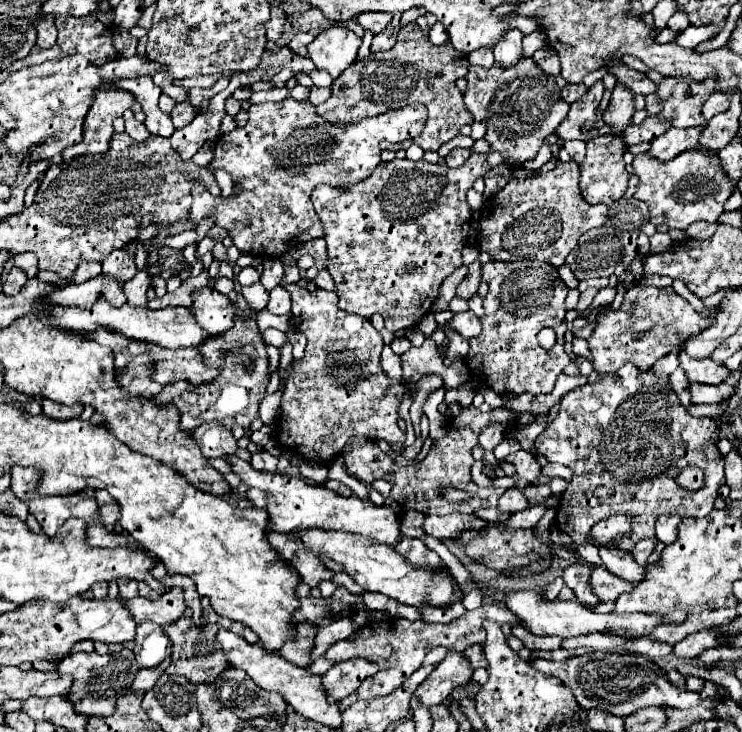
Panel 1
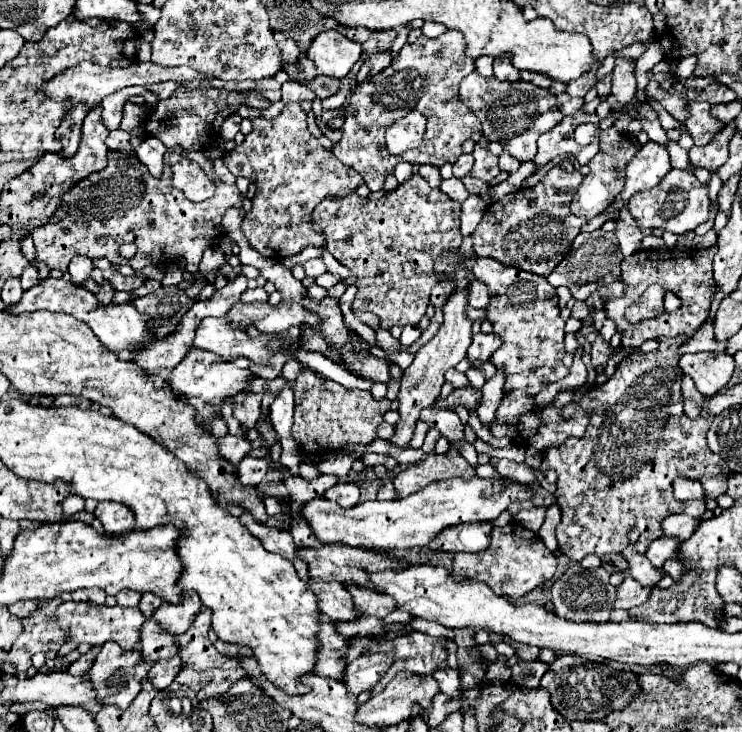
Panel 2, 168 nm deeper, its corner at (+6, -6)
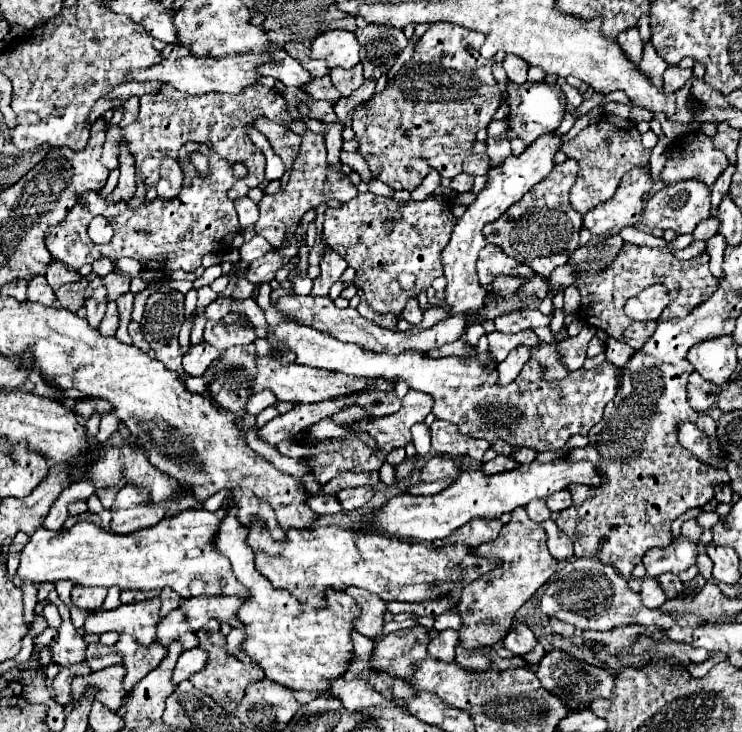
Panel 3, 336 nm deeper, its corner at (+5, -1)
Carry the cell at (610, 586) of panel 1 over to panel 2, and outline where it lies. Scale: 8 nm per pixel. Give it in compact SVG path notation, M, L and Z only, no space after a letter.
M627 577L623 583L619 583L615 587L615 595L617 595L617 599L613 603L615 609L631 609L631 607L637 607L647 601L649 589L641 587L635 579Z

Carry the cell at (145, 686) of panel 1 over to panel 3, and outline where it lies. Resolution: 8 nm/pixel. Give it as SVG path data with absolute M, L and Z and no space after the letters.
M190 648L190 650L184 650L182 656L178 658L178 664L174 668L174 684L180 684L184 680L188 680L192 674L204 670L208 662L208 652L202 650L202 648Z

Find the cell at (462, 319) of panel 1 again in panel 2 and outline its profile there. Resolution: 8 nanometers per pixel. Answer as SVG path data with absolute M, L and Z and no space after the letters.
M475 333L471 347L467 351L469 361L487 361L491 353L499 347L499 337L497 335L485 335L485 333Z

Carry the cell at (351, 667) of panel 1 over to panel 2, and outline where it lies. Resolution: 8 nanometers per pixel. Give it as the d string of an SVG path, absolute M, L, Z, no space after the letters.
M385 653L359 657L359 659L351 661L345 667L345 677L343 677L347 691L353 697L357 697L361 691L371 689L387 673L391 663L393 663L393 655L385 655Z

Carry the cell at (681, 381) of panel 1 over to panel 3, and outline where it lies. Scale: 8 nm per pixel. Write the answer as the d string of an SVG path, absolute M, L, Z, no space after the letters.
M692 372L688 382L688 402L696 412L710 410L716 402L716 386L704 380L698 372Z

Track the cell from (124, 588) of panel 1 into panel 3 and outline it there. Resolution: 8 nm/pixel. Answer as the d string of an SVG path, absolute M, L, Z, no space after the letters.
M122 590L120 594L124 604L132 604L132 602L140 602L140 600L148 600L152 598L152 592L138 592L138 590Z

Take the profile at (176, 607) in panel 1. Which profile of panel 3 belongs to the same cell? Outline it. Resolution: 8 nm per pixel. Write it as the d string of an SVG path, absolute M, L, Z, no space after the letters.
M210 596L210 598L188 598L182 600L180 610L186 614L186 620L192 624L192 630L200 630L208 620L226 622L232 628L240 628L236 610L244 604L244 598L238 596Z

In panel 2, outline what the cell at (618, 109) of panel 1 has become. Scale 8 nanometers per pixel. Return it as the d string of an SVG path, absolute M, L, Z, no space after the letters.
M615 59L611 95L617 99L621 107L627 107L637 95L637 83L635 83L633 69L635 65L631 59Z

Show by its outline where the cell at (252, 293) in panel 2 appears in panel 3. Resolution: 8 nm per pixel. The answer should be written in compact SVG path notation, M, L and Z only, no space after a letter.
M238 280L236 282L236 286L234 286L234 292L232 292L232 298L236 298L236 300L246 300L246 298L252 298L254 296L254 284L252 282L248 282L248 280Z

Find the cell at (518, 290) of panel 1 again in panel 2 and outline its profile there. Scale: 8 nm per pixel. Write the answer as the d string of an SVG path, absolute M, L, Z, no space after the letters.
M477 259L471 273L489 289L491 301L487 305L487 319L493 323L493 333L503 339L499 351L489 359L505 373L503 391L527 391L527 395L537 395L549 383L563 379L569 371L561 363L565 355L565 321L559 317L555 287L551 287L545 277L501 265L495 259Z

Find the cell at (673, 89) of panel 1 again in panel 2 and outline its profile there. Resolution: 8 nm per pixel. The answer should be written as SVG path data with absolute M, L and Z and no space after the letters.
M691 103L691 115L685 119L685 127L693 137L695 145L707 145L711 137L723 127L723 123L709 115L709 109L709 103Z

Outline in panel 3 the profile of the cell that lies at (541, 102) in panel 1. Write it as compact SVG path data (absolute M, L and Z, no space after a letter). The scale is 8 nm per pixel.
M524 82L524 84L508 84L508 96L506 102L510 102L510 128L512 132L522 138L526 144L534 142L542 134L554 132L562 118L564 118L564 106L566 106L566 96L558 84L550 86L546 82Z

